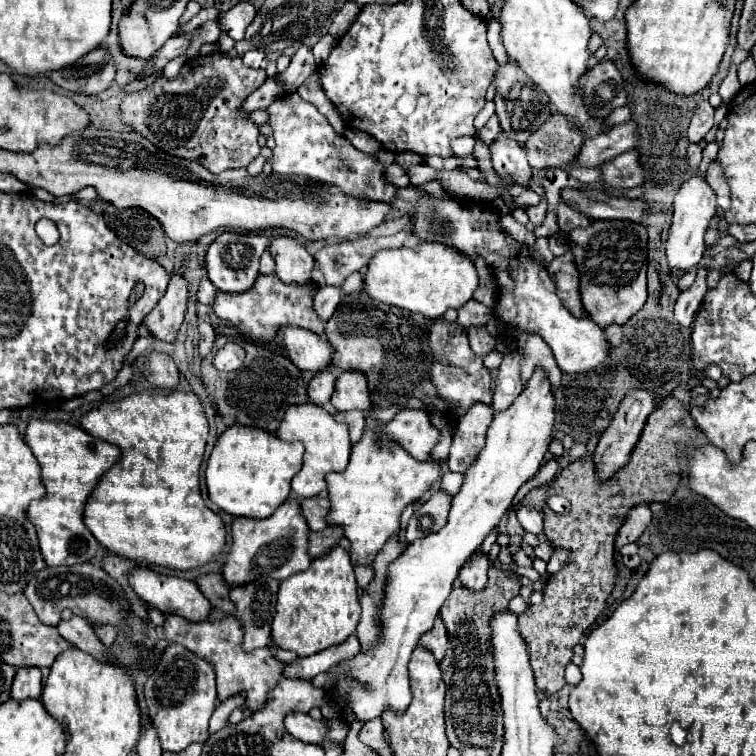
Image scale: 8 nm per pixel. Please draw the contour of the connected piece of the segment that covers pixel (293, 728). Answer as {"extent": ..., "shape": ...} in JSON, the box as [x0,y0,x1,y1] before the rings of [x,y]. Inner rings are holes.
{"extent":[284,712,326,744],"shape":[[[290,712],[284,718],[284,728],[288,734],[302,742],[318,744],[320,740],[326,738],[326,722],[324,720],[314,720],[304,712]]]}

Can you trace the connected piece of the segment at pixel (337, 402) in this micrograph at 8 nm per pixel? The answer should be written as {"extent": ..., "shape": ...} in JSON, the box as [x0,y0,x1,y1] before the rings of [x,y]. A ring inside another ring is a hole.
{"extent":[330,372,370,410],"shape":[[[338,372],[336,388],[330,398],[336,410],[362,410],[370,408],[370,394],[366,388],[366,376],[360,372]]]}

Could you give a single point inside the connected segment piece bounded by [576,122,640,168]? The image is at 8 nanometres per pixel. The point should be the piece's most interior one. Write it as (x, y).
(600, 149)

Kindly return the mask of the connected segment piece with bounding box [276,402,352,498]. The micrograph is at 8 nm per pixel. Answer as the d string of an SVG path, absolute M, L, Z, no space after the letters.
M304 402L304 404L292 404L286 414L284 420L280 424L280 428L276 430L276 436L282 442L302 442L304 444L304 462L300 472L292 478L292 492L298 498L312 498L312 496L320 496L326 494L326 480L324 476L328 472L340 472L348 466L348 456L350 456L350 440L348 440L348 432L346 426L336 422L332 418L330 412L326 412L322 406L312 404L312 402Z

